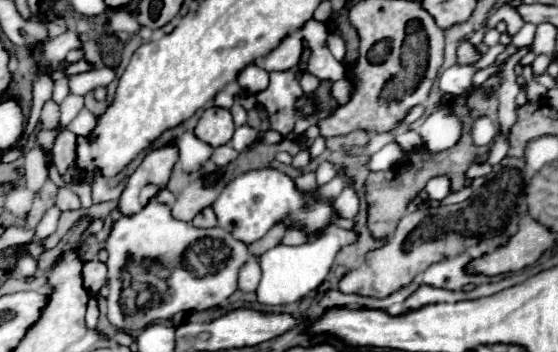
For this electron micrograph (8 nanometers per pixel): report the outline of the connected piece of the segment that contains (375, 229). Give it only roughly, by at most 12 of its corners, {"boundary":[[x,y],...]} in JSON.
{"boundary":[[470,131],[452,149],[408,155],[408,163],[366,179],[368,227],[394,233],[428,179],[448,175],[462,187],[486,147]]}

